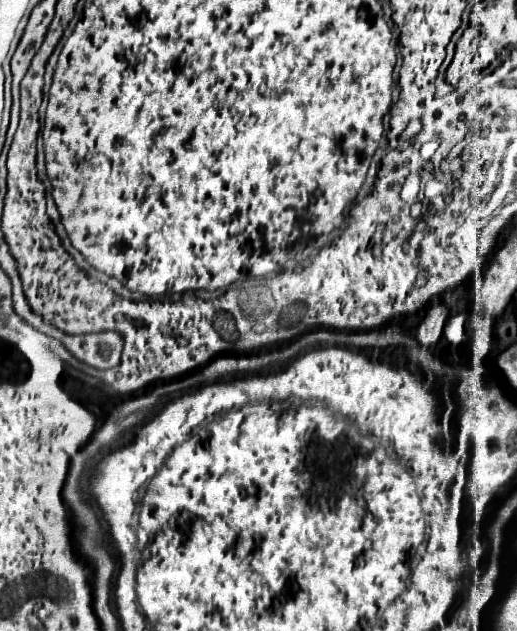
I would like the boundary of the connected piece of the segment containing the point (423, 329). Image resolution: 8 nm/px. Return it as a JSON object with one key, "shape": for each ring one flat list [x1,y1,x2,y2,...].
{"shape":[[435,304,429,308,427,316,423,318,423,322,417,328,417,342,423,348,431,348,439,342,441,334,443,334,443,326,447,320,447,308,443,304]]}

